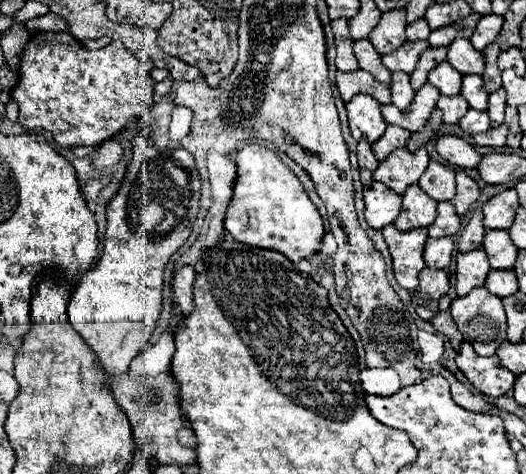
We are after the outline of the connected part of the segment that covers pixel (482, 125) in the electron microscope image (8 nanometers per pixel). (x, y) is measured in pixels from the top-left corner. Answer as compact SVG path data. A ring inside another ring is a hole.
M468 109L468 113L460 119L458 123L462 127L462 131L474 135L474 133L484 133L490 129L490 119L486 111L476 111L476 109Z

